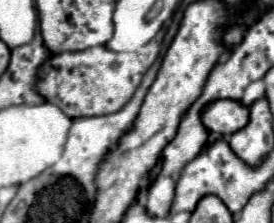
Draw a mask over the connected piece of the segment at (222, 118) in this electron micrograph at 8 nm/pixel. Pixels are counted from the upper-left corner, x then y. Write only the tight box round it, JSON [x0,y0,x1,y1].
[201,99,249,135]

